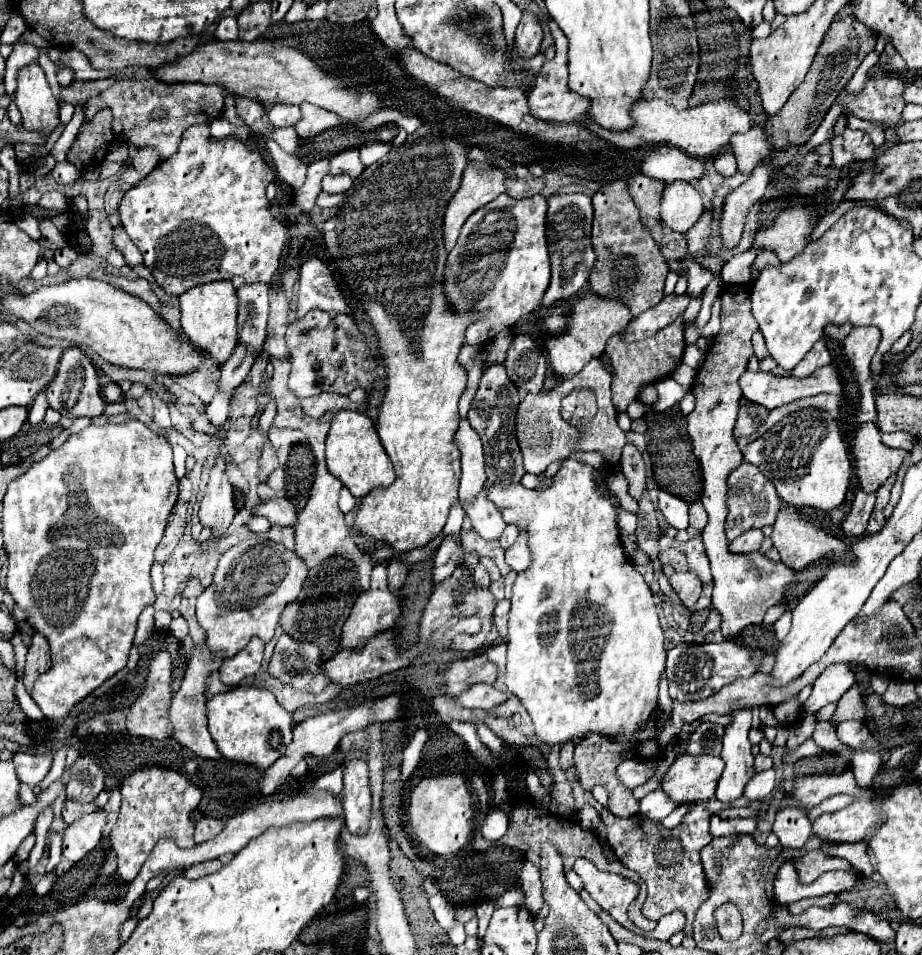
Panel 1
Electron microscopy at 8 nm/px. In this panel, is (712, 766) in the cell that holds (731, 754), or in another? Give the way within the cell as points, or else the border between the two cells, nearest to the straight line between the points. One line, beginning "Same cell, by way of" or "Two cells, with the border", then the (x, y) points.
Two cells, with the border (715, 797), (718, 780), (720, 779), (720, 776), (722, 775), (722, 772), (725, 768), (724, 761), (719, 756)

